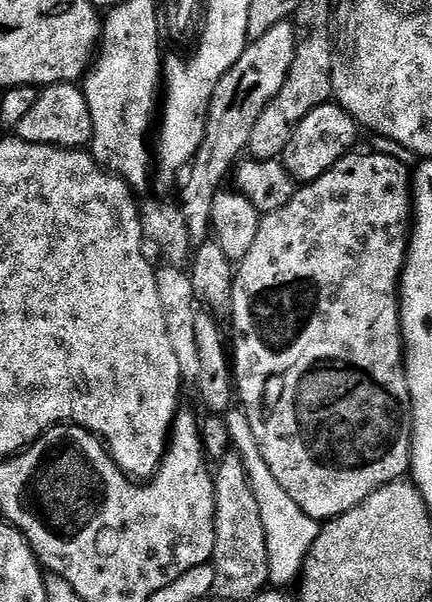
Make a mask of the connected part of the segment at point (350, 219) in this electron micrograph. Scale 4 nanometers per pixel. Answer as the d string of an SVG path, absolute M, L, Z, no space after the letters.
M350 152L338 160L335 168L328 170L319 180L304 183L298 189L297 194L283 208L264 215L259 224L259 233L255 235L255 244L251 244L251 252L240 259L233 275L233 334L231 330L231 361L233 363L233 376L235 379L235 394L243 407L247 420L251 420L251 432L255 432L255 440L259 443L259 452L263 452L263 460L267 460L267 468L271 468L275 480L287 491L287 496L307 512L307 516L318 520L338 518L340 514L346 514L351 508L355 508L371 492L383 488L387 484L404 479L411 470L411 459L413 456L413 401L409 395L409 385L405 375L405 343L401 336L401 274L405 270L405 258L409 255L409 239L411 237L411 219L413 216L413 179L410 167L405 167L397 158L389 154L357 154Z

